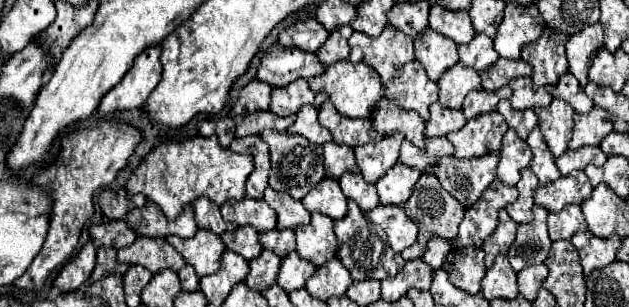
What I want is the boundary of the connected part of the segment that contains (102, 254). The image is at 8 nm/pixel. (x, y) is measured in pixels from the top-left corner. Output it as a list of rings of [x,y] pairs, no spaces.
[[[99,247],[97,249],[97,265],[93,269],[91,279],[97,281],[101,279],[105,273],[109,271],[119,271],[119,263],[115,259],[115,249],[107,249],[107,247]]]

